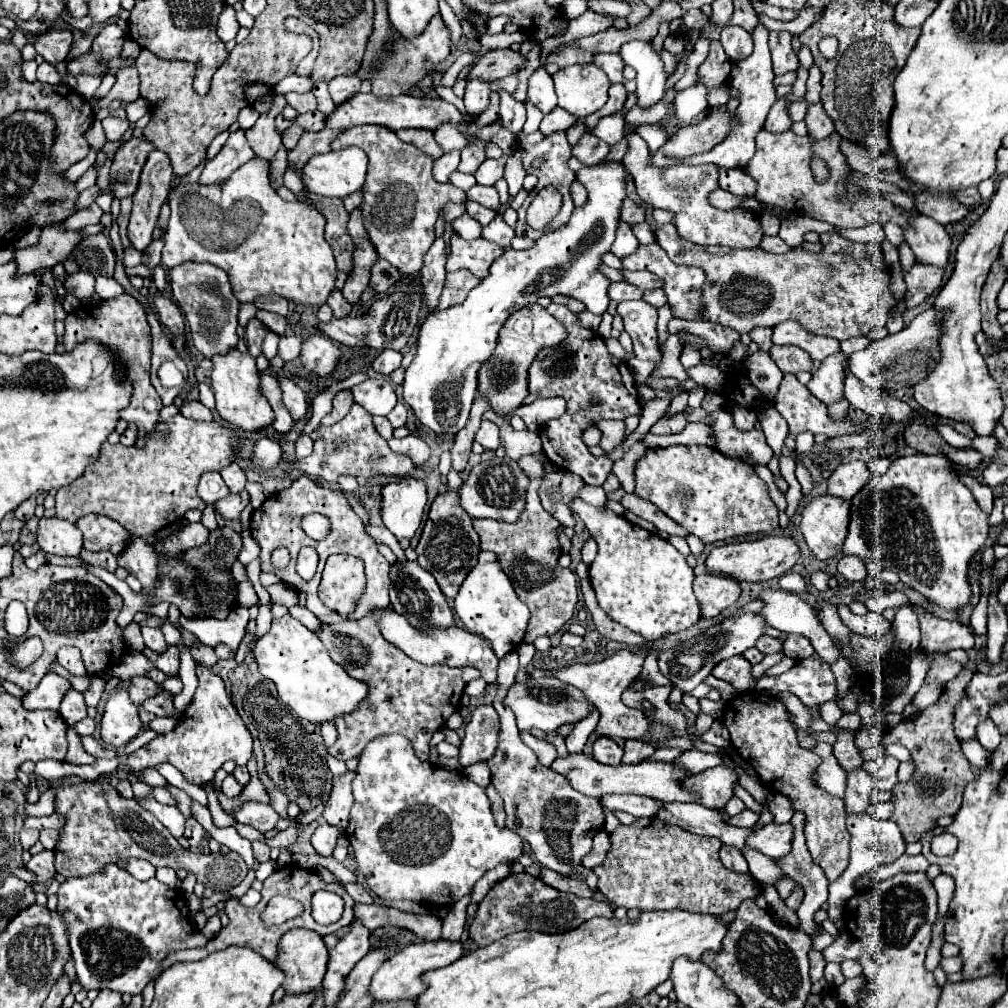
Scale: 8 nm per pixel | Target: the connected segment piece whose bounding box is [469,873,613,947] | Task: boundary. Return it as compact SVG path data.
M517 873L501 879L487 897L479 903L477 915L469 927L469 935L477 947L491 945L503 939L509 933L517 931L541 931L541 933L563 933L571 931L577 925L593 919L593 917L613 917L613 907L607 901L597 899L581 899L571 893L561 893L553 887L547 887L539 877L531 877L527 873Z

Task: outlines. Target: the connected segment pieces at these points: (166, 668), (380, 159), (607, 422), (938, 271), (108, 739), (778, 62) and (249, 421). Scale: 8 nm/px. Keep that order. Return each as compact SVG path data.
M169 647L163 655L155 655L153 651L143 651L143 655L153 663L155 669L163 671L169 677L177 677L179 673L179 649Z
M351 127L337 135L331 141L331 149L343 149L357 145L369 157L365 197L363 197L363 215L365 229L369 239L377 247L379 257L387 259L393 267L403 273L419 273L423 267L423 257L435 239L435 221L439 209L453 201L463 203L466 193L451 183L437 183L431 177L433 159L421 153L415 145L403 143L393 131L383 131L383 127Z
M601 419L601 421L595 421L595 427L601 431L599 447L605 453L611 453L623 439L625 423L623 421L613 421L613 419Z
M915 263L903 277L907 283L905 305L907 305L907 309L913 309L913 307L921 305L927 297L931 297L935 293L935 289L941 287L943 269Z
M117 689L111 693L101 719L101 739L111 747L123 747L137 737L141 725L139 709L131 703L127 689Z
M773 31L769 34L769 47L775 75L783 75L799 67L799 59L791 49L791 37L793 35L789 31Z
M235 349L231 351L231 355L219 355L219 359L213 359L211 379L213 379L215 401L217 401L217 413L225 423L249 433L265 431L273 425L275 413L269 401L261 393L259 371L255 367L255 359L249 353L243 355L239 349Z

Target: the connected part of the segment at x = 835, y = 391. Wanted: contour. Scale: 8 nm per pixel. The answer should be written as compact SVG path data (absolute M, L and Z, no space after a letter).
M845 353L829 355L819 369L813 373L807 387L813 395L817 395L825 405L837 401L843 397L843 383L845 383L845 369L847 369L849 357Z

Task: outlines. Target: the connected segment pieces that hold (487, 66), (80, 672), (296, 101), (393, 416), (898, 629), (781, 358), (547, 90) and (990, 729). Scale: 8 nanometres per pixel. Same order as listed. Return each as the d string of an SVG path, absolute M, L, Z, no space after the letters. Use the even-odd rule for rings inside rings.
M497 49L485 53L471 69L471 77L481 77L481 79L503 79L507 75L513 75L521 65L525 63L525 57L517 51L511 49Z
M63 647L59 651L59 665L63 665L65 669L71 669L71 675L77 675L77 677L87 675L81 653L75 647Z
M287 93L287 103L297 111L297 113L307 113L315 109L315 97L313 93Z
M399 403L389 415L387 415L387 419L391 421L391 425L393 425L393 429L397 429L397 427L403 427L405 425L405 421L407 421L407 409Z
M909 605L901 607L897 611L892 622L895 627L895 635L897 635L897 649L903 653L913 653L919 649L919 641L921 641L921 633L919 633L919 619L915 615L915 611L911 611Z
M773 345L771 347L771 359L775 361L775 365L779 365L779 369L783 373L797 373L797 371L811 371L813 369L813 361L811 357L797 347L791 345Z
M539 67L531 77L529 77L529 101L541 111L541 113L551 113L557 107L555 99L555 89L551 83L551 75Z
M985 719L977 725L977 741L987 749L987 751L995 751L999 747L1001 741L1001 733L997 729L997 725L991 719Z

